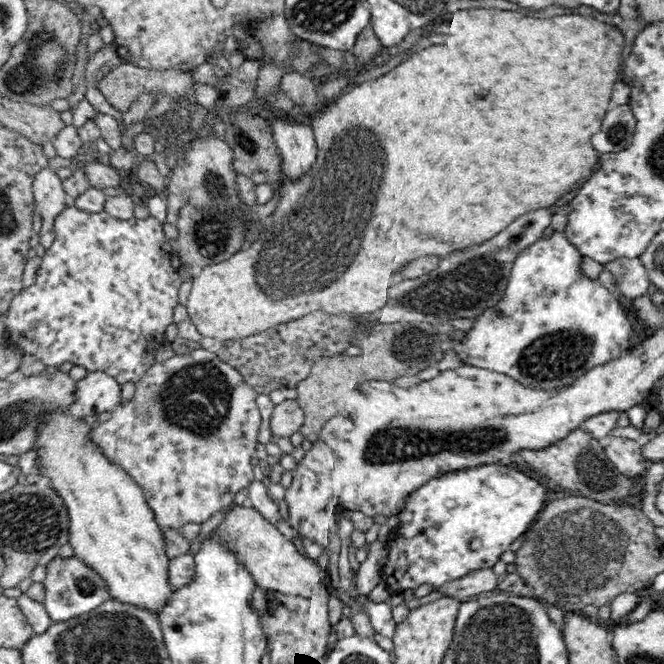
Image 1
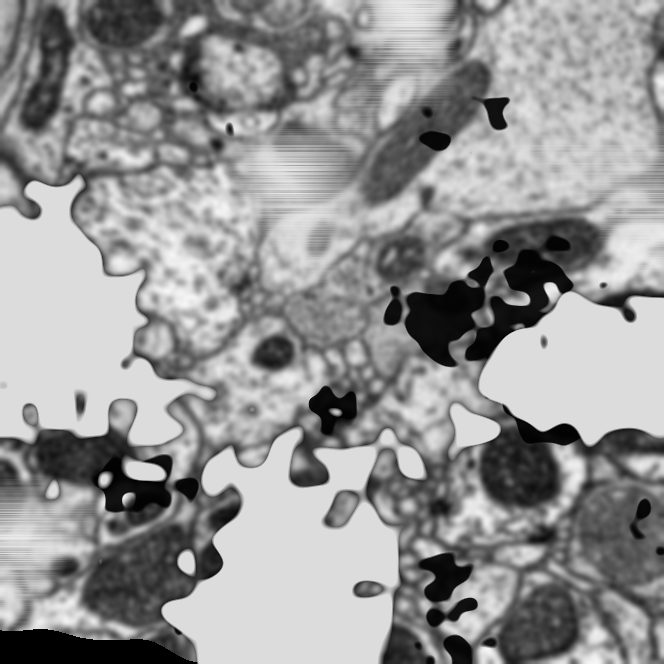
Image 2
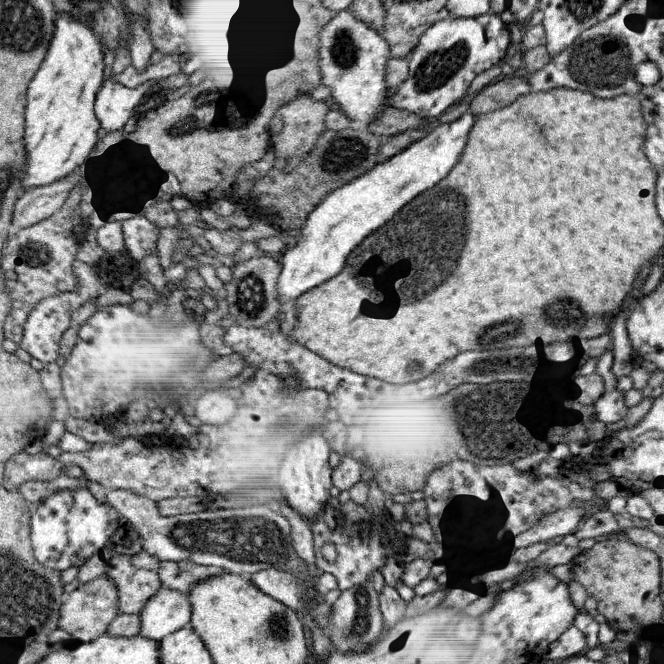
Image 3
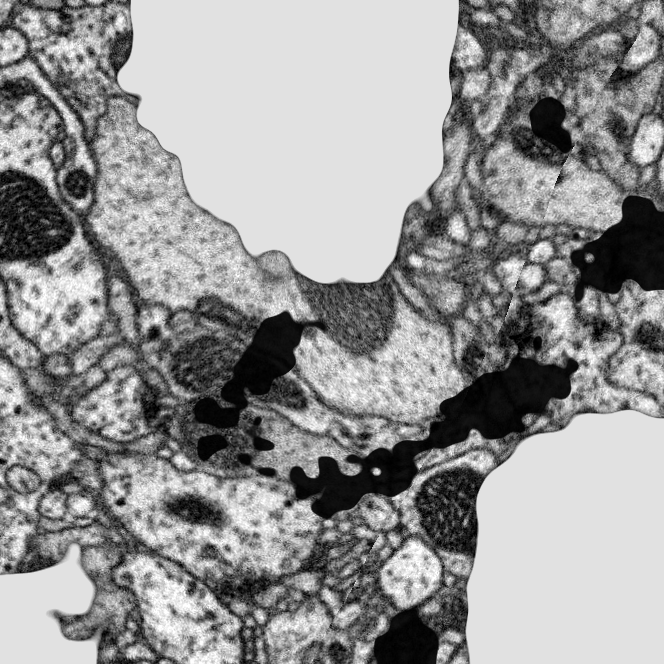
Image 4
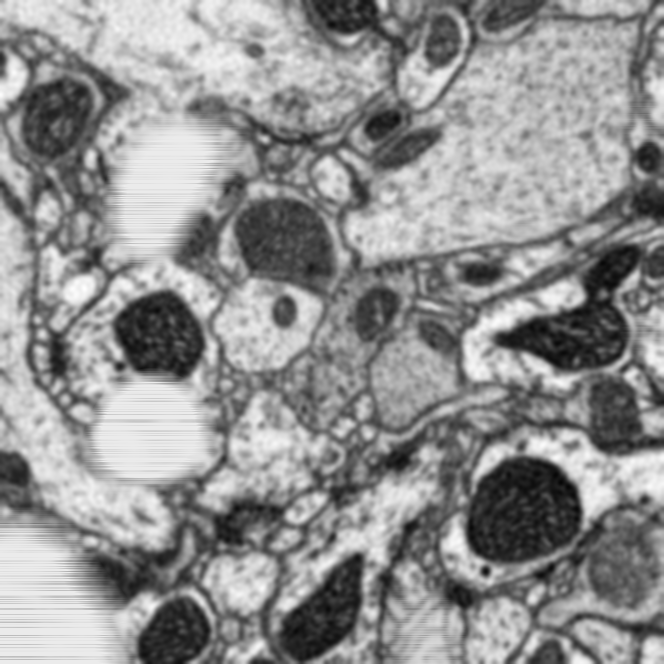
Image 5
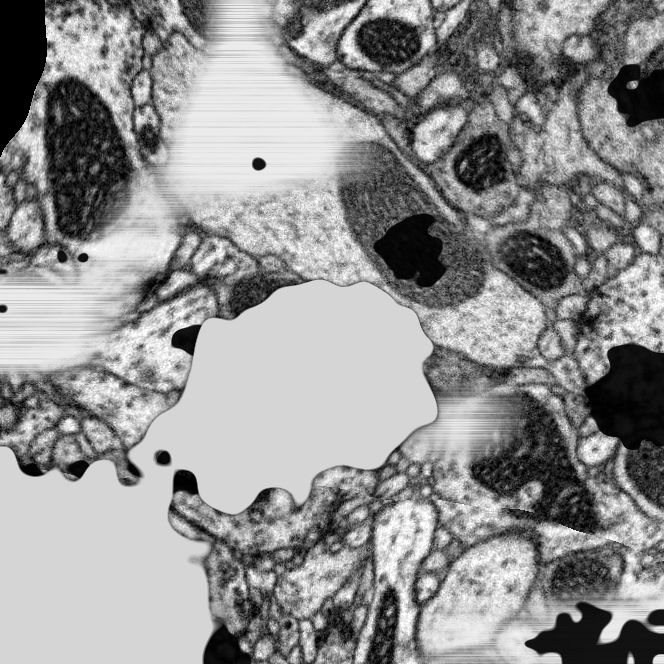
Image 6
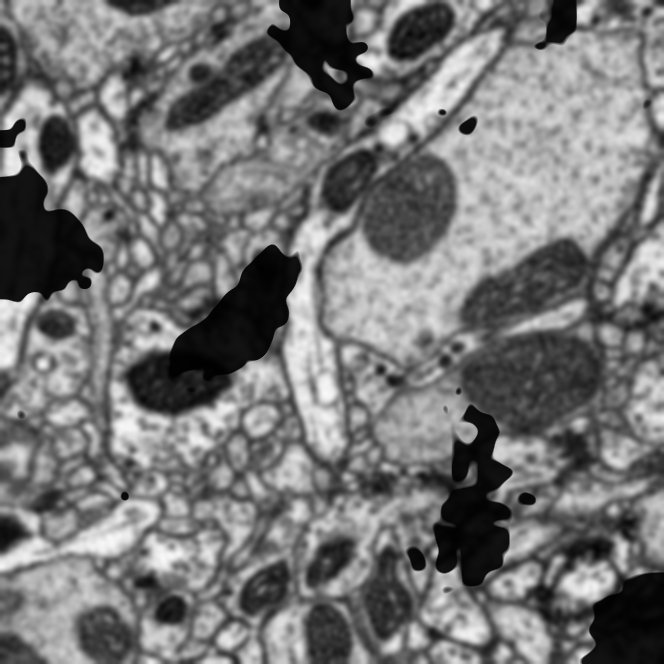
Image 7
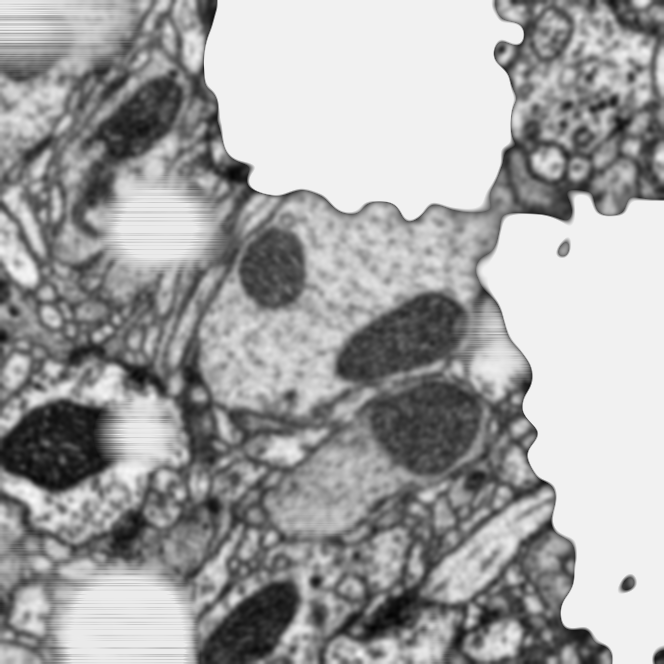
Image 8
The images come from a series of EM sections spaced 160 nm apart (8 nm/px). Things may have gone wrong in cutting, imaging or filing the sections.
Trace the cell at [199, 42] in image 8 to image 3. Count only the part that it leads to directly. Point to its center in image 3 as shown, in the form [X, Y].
[356, 59]

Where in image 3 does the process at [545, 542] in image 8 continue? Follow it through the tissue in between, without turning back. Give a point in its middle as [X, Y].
[624, 576]

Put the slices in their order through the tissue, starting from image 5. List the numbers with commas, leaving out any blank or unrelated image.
5, 2, 1, 6, 4, 3, 7, 8

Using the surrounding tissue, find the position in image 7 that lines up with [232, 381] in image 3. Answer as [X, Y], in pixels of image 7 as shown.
[262, 392]

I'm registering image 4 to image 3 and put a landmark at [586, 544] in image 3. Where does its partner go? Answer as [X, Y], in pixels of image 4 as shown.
[139, 555]

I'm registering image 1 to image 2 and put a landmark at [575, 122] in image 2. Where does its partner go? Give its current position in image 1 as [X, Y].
[521, 152]

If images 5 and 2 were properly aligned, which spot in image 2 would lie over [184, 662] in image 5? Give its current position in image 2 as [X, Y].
[144, 532]

